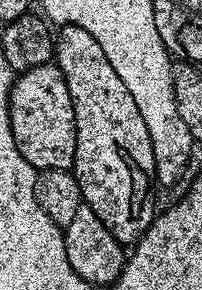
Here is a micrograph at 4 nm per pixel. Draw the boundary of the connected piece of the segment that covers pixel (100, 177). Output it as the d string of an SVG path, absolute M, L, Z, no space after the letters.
M67 24L57 33L56 63L64 74L68 94L72 94L76 122L76 154L72 171L78 178L82 199L121 245L133 246L148 230L156 215L154 160L148 126L144 126L144 118L140 118L140 110L136 110L136 102L132 94L128 94L128 86L124 86L124 82L120 82L120 74L112 70L108 54L100 50L100 42L96 42L88 30Z

